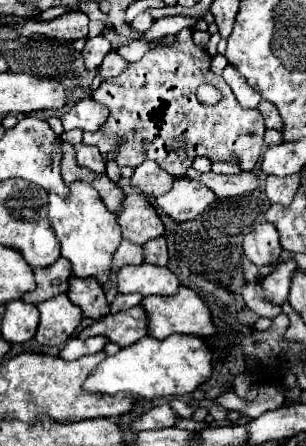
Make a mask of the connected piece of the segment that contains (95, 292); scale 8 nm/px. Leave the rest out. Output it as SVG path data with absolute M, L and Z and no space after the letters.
M71 276L67 296L89 318L101 318L101 316L109 314L109 304L105 300L101 284L95 278L77 278L77 276Z

